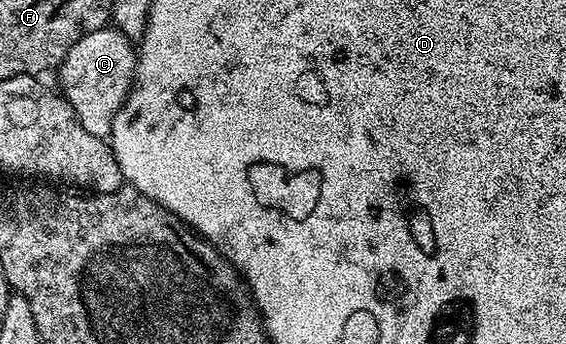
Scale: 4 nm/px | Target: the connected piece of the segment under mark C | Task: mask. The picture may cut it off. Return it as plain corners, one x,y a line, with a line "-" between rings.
107,25
98,31
88,33
68,49
68,57
64,57
61,67
57,68
58,83
62,86
60,95
63,100
74,111
74,116
96,137
106,139
112,129
112,121
116,113
124,105
124,101
130,96
130,88
134,86
138,74
138,51
135,44
131,42
124,32

